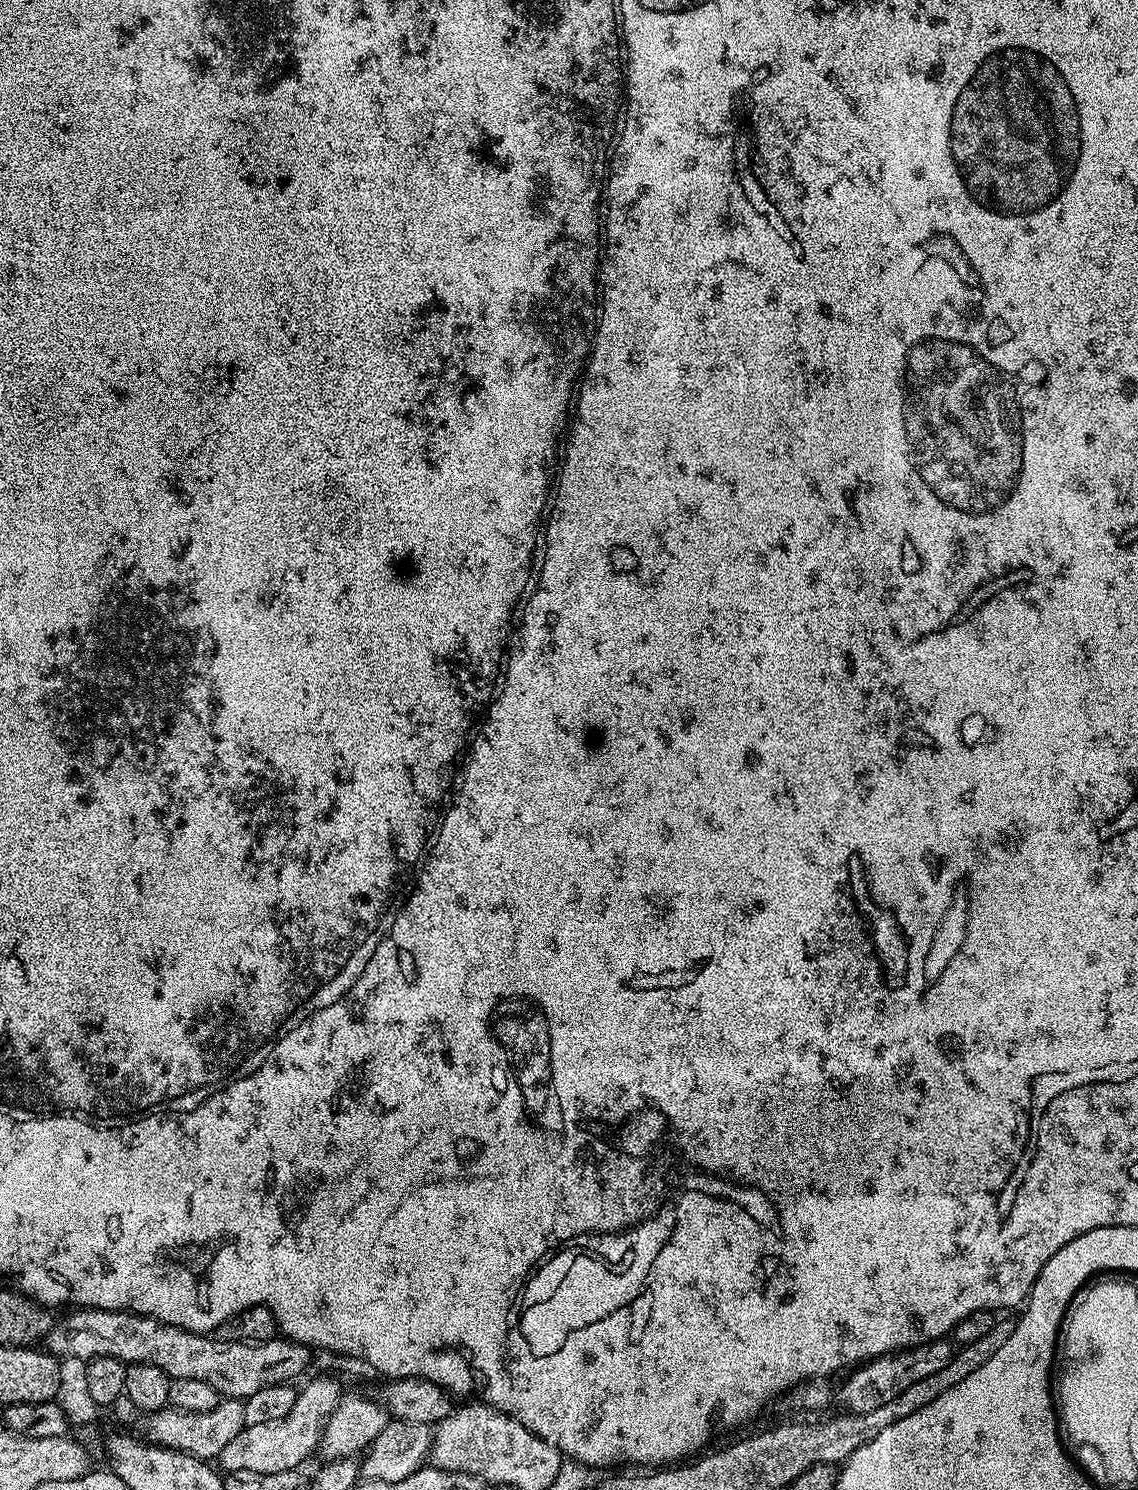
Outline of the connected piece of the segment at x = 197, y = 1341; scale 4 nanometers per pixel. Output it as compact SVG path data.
M81 1308L79 1310L72 1310L65 1320L57 1319L51 1330L46 1337L47 1351L51 1352L53 1356L57 1358L65 1358L64 1356L73 1356L76 1360L81 1362L87 1362L94 1358L118 1358L123 1364L149 1364L150 1366L158 1366L158 1370L162 1370L172 1380L178 1378L198 1378L198 1382L206 1382L206 1386L214 1386L214 1390L218 1390L218 1394L222 1398L229 1400L239 1400L241 1402L247 1400L250 1394L258 1394L258 1390L266 1390L266 1386L274 1386L275 1384L286 1384L295 1381L295 1376L300 1376L308 1368L308 1355L310 1355L310 1349L306 1344L295 1344L287 1338L277 1338L275 1340L267 1340L261 1344L239 1344L238 1342L230 1342L229 1340L222 1340L219 1338L213 1338L211 1335L203 1332L191 1332L185 1328L179 1328L178 1326L170 1326L166 1322L161 1320L155 1320L149 1316L140 1316L137 1312L111 1312L110 1310L102 1310L101 1308Z

